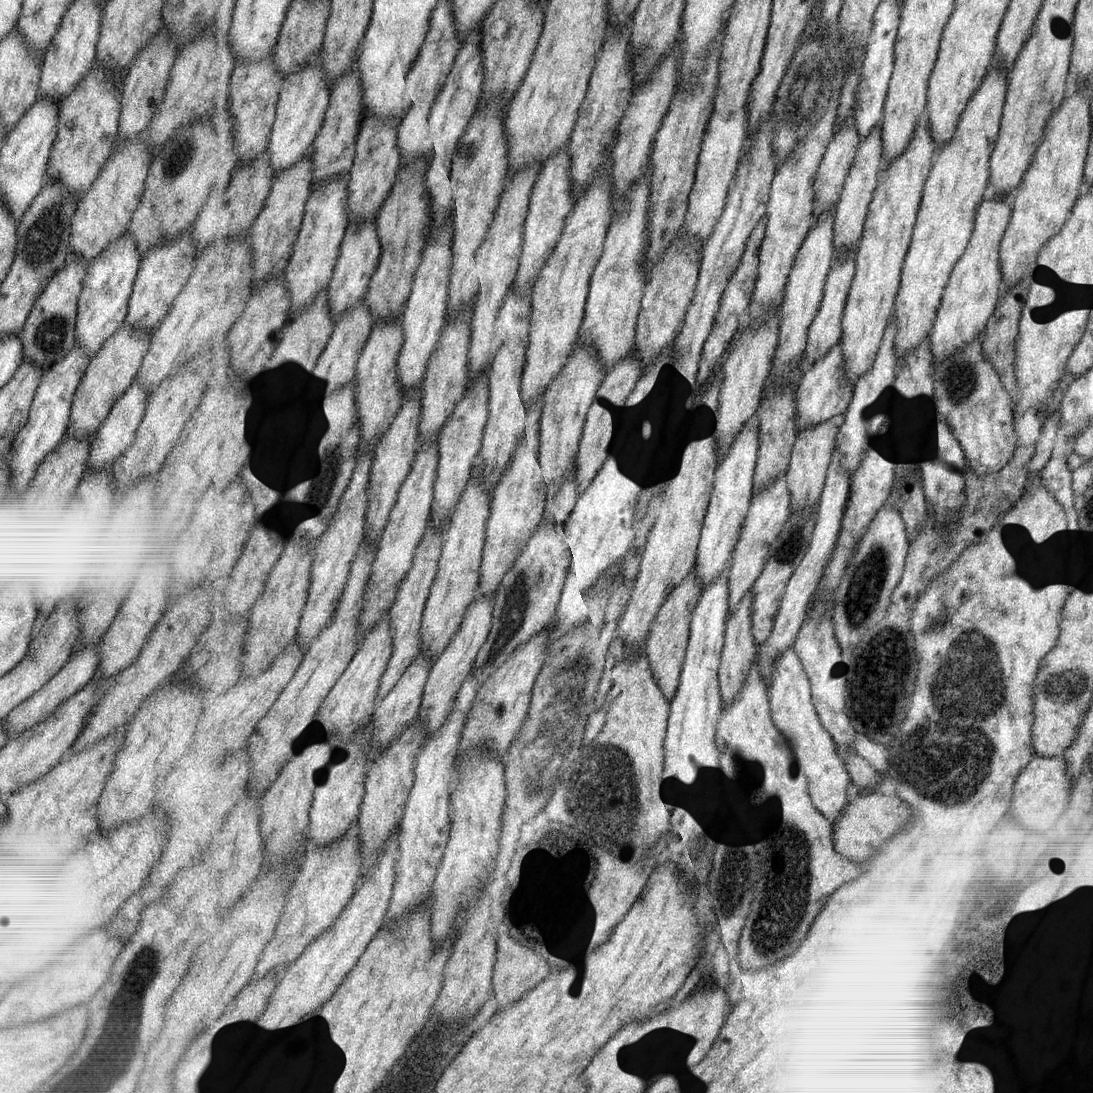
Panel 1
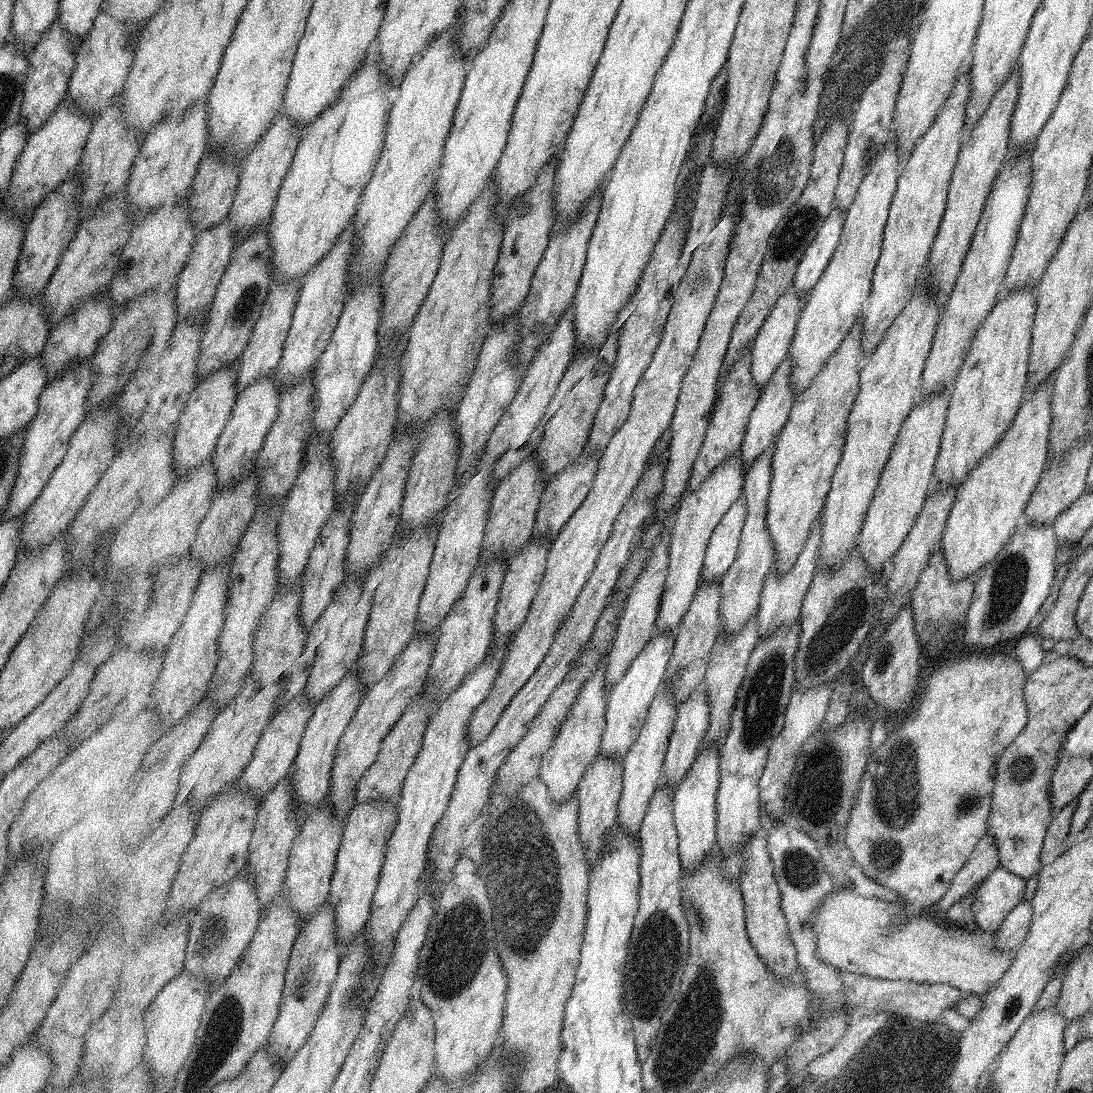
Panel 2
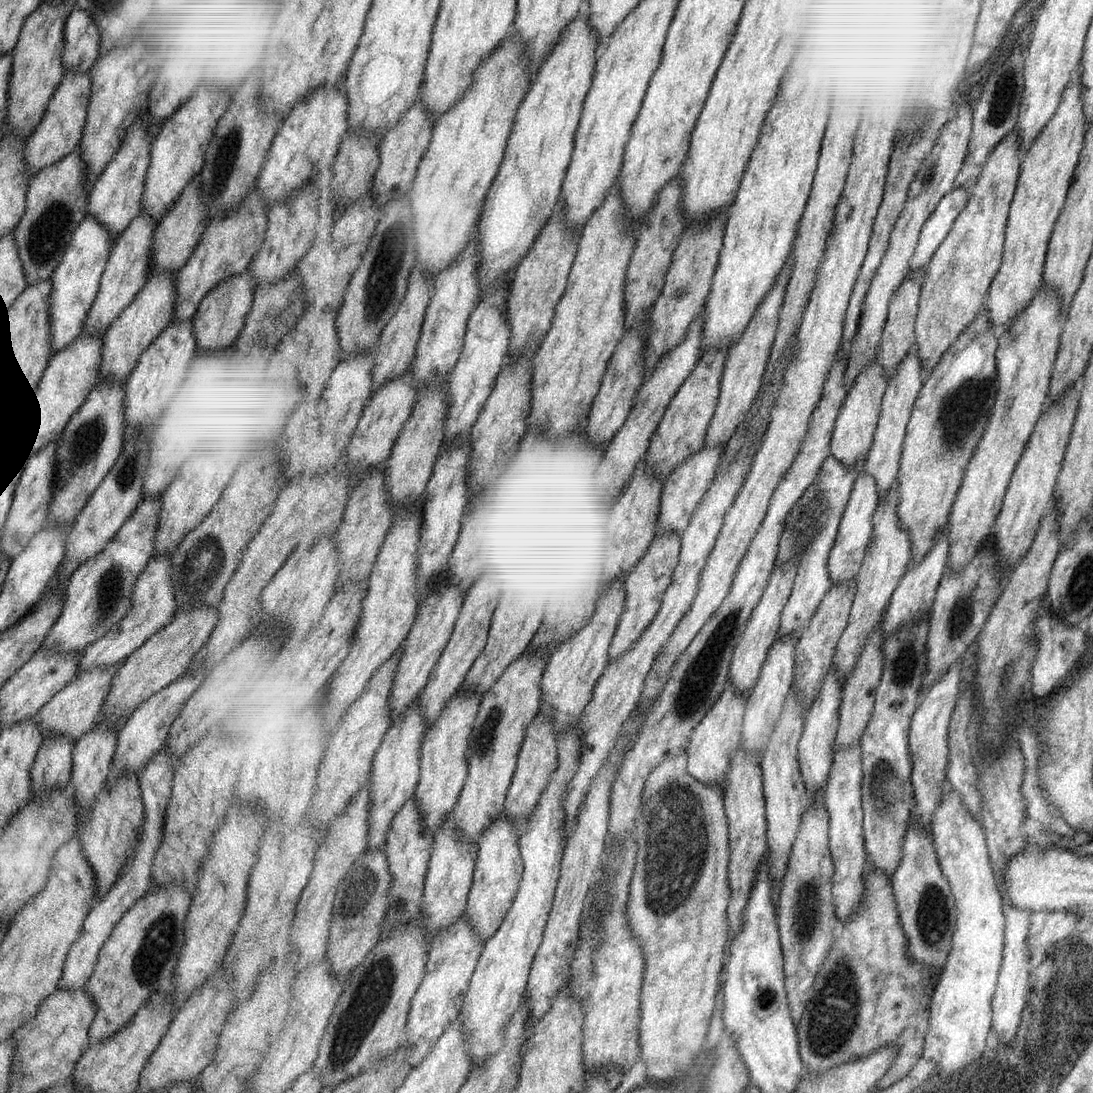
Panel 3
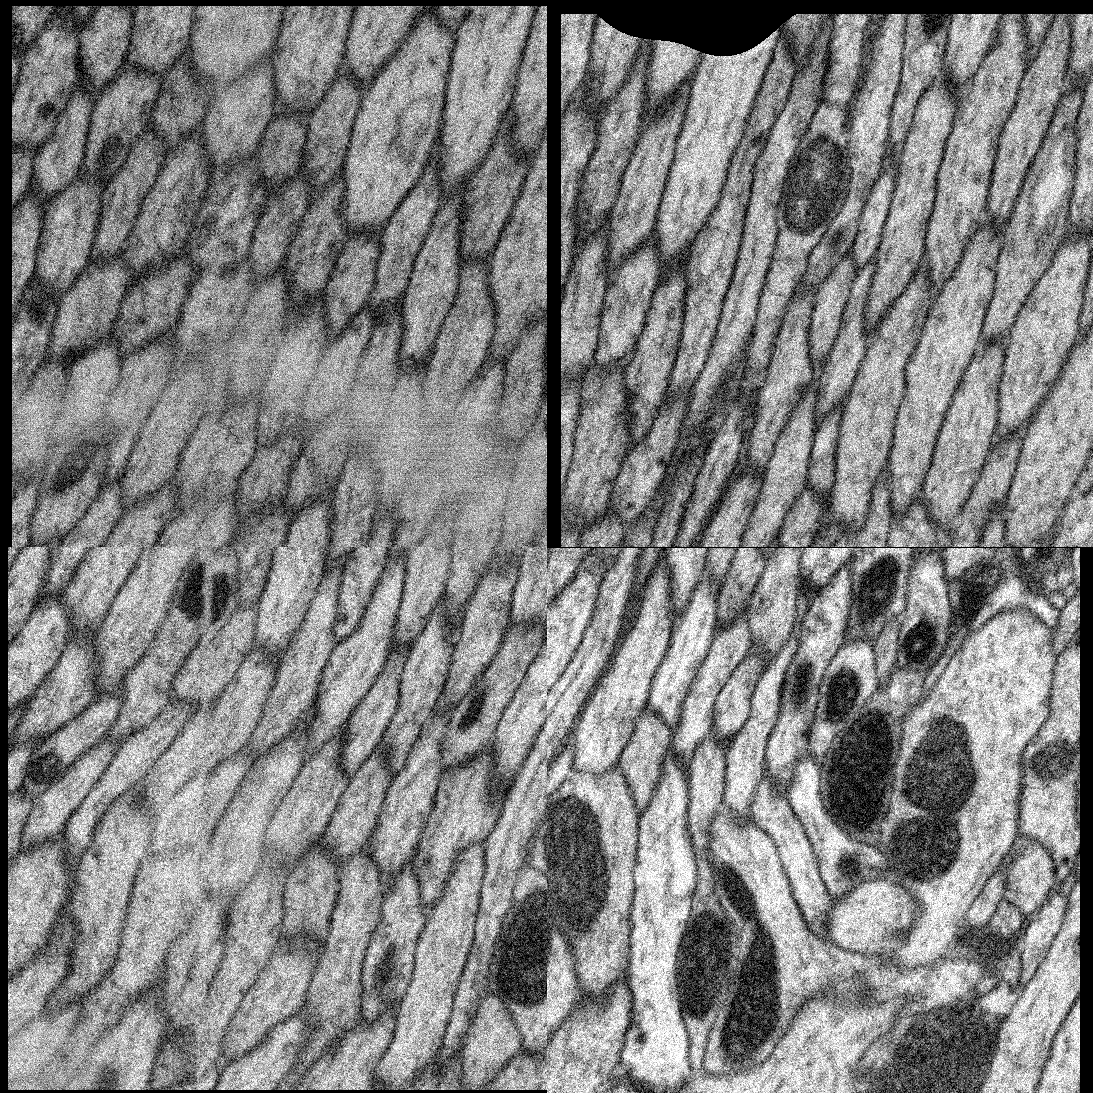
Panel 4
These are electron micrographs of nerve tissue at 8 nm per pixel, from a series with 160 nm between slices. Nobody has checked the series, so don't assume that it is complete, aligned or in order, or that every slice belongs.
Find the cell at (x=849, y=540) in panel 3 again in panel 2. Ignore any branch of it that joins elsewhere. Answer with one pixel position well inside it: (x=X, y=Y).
(x=724, y=548)

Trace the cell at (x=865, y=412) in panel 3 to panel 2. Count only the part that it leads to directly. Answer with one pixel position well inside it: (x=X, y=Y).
(x=728, y=425)

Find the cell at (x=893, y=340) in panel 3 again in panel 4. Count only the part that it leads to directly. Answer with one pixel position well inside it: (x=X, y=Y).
(x=830, y=305)

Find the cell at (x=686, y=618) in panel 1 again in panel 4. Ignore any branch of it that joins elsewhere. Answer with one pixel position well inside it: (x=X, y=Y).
(x=643, y=763)

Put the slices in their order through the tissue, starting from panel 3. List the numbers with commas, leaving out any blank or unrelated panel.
3, 2, 4, 1

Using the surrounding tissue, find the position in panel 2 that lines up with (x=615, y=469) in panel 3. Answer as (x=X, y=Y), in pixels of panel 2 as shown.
(x=468, y=523)

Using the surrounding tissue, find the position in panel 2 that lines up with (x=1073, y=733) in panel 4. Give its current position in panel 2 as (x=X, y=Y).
(x=1035, y=750)

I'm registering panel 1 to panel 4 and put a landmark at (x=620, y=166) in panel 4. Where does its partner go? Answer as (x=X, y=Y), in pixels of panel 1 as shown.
(x=608, y=74)

